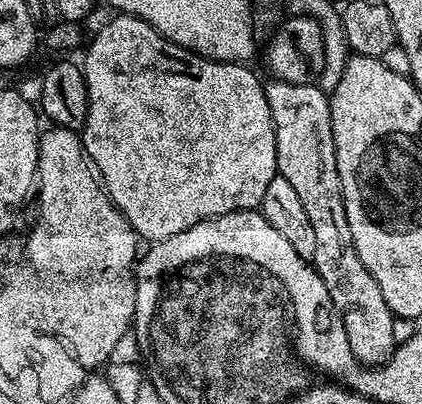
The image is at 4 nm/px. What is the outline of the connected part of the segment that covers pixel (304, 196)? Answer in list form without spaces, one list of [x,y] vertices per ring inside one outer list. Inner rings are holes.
[[[268,79],[265,84],[265,98],[269,102],[269,114],[273,118],[273,130],[277,142],[277,172],[293,186],[293,191],[301,197],[301,206],[305,206],[305,214],[309,217],[309,226],[313,226],[317,238],[317,250],[313,267],[325,282],[325,290],[329,290],[329,298],[333,298],[333,306],[345,326],[345,338],[349,342],[349,350],[353,350],[355,359],[364,366],[378,366],[396,350],[395,324],[397,318],[385,306],[385,297],[381,295],[381,286],[365,270],[361,258],[357,254],[357,246],[353,246],[353,233],[349,230],[349,218],[345,218],[345,202],[341,182],[337,174],[337,154],[333,142],[333,118],[331,117],[331,101],[328,93],[318,86],[300,86],[284,80]]]

